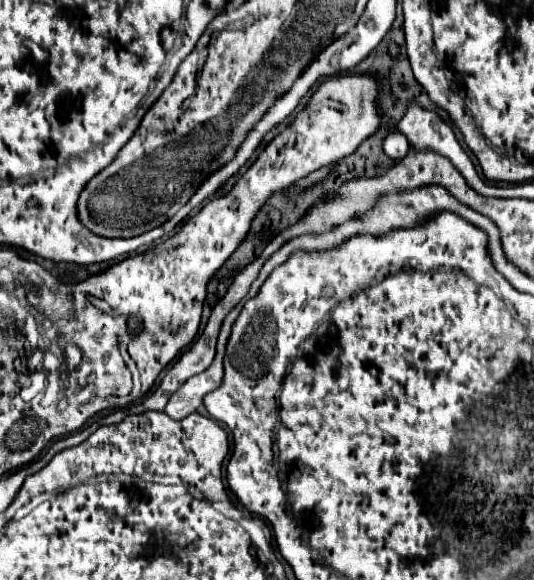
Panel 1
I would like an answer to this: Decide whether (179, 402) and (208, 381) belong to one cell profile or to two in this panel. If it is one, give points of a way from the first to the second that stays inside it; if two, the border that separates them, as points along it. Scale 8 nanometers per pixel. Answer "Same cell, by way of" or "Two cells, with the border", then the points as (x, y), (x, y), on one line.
Same cell, by way of (194, 389)

